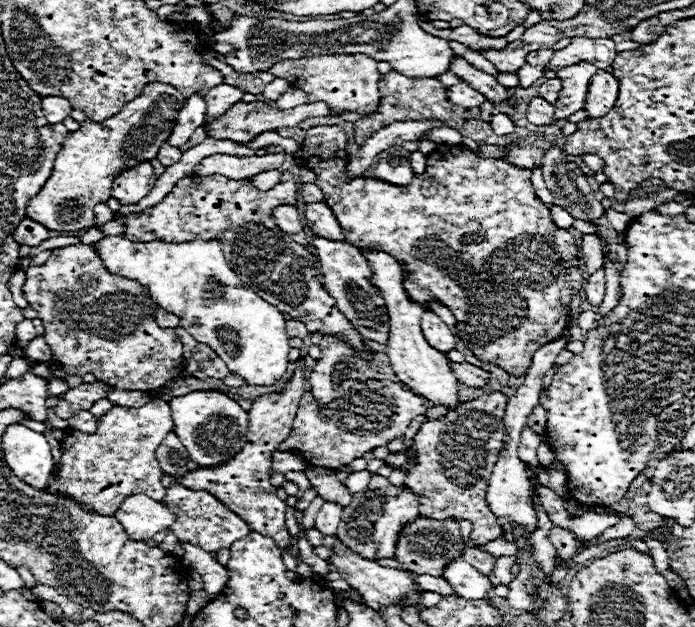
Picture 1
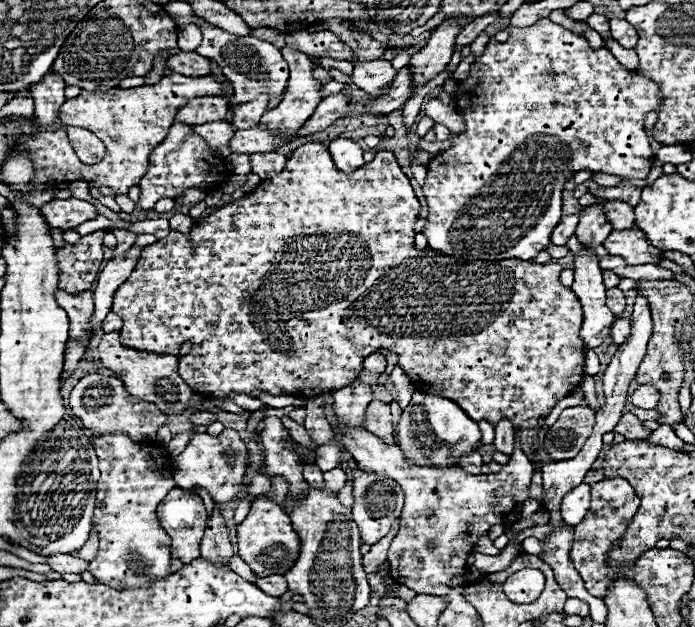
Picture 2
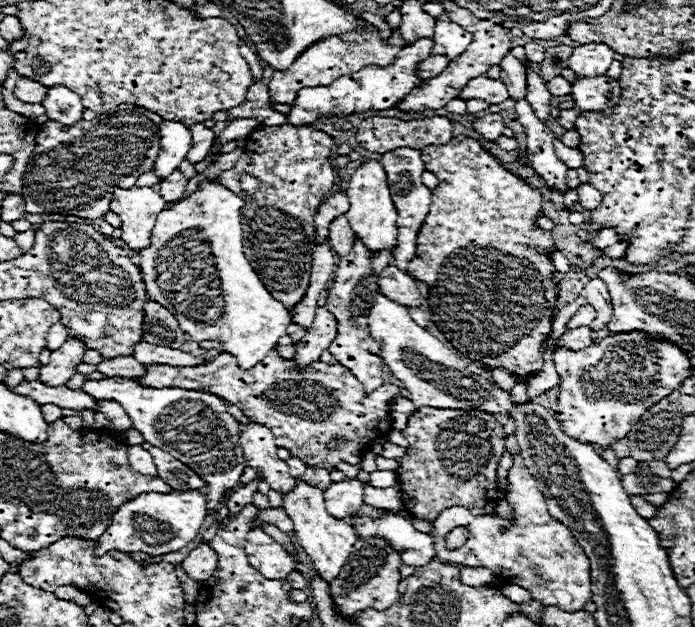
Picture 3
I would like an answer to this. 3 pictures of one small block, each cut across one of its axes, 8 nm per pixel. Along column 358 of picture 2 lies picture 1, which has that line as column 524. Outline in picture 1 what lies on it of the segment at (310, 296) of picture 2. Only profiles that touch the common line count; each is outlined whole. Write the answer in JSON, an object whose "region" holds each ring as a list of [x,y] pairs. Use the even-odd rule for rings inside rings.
{"region":[[[316,126],[312,130],[306,132],[304,136],[304,146],[302,146],[302,152],[300,156],[304,158],[304,162],[308,164],[310,170],[314,170],[314,174],[318,176],[316,180],[316,186],[324,192],[326,196],[326,202],[328,206],[332,208],[332,212],[336,212],[336,220],[340,220],[340,226],[344,228],[344,238],[350,242],[350,244],[356,244],[358,248],[376,248],[376,250],[384,250],[388,252],[392,258],[396,258],[406,276],[404,276],[404,286],[406,286],[406,292],[410,292],[408,296],[414,300],[414,286],[420,286],[420,294],[416,294],[416,302],[420,304],[426,304],[428,300],[438,300],[438,302],[444,302],[444,306],[456,316],[456,336],[460,340],[464,340],[464,344],[470,348],[470,352],[486,362],[486,364],[494,364],[494,366],[500,366],[502,370],[506,370],[510,376],[524,376],[526,370],[530,368],[530,362],[532,362],[532,354],[556,340],[558,336],[562,336],[562,332],[568,328],[570,324],[570,298],[580,290],[582,286],[582,272],[580,272],[580,262],[578,262],[578,248],[574,244],[574,238],[568,230],[564,228],[558,228],[554,226],[552,218],[550,218],[550,208],[546,204],[540,202],[540,198],[534,194],[534,188],[532,188],[532,182],[530,182],[530,170],[526,168],[518,168],[514,164],[510,164],[508,160],[504,158],[480,158],[476,152],[464,148],[462,144],[458,146],[448,146],[448,144],[438,144],[438,148],[454,148],[454,162],[452,162],[452,156],[444,156],[444,162],[440,160],[434,160],[436,164],[430,164],[428,170],[424,174],[418,174],[412,184],[408,186],[392,186],[392,184],[386,184],[386,182],[380,182],[380,180],[374,180],[374,178],[348,178],[346,176],[346,164],[348,164],[348,152],[346,152],[346,134],[340,126]]]}

